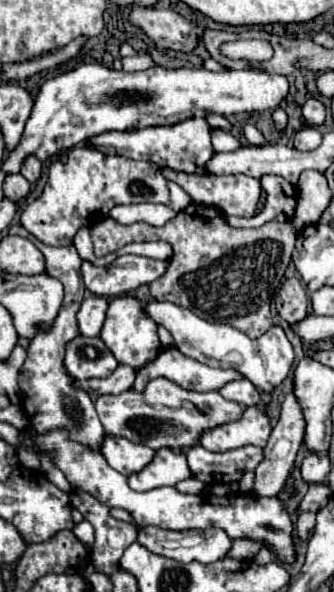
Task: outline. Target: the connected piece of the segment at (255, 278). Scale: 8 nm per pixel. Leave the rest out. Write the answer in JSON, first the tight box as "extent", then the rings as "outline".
{"extent":[91,204,297,338],"outline":[[[191,204],[183,212],[179,212],[171,222],[167,222],[163,228],[151,228],[149,224],[137,222],[131,226],[117,224],[113,218],[105,218],[97,224],[91,226],[91,238],[95,244],[95,254],[105,256],[109,252],[121,250],[125,244],[139,242],[139,240],[165,240],[173,246],[173,256],[171,256],[171,266],[153,284],[149,284],[151,294],[157,300],[169,300],[177,306],[189,308],[197,316],[201,316],[207,322],[213,324],[227,324],[233,326],[241,332],[245,332],[249,338],[259,338],[263,336],[273,324],[271,324],[271,312],[269,304],[271,298],[281,284],[281,278],[285,274],[287,264],[291,262],[291,252],[295,246],[297,230],[291,222],[267,222],[261,228],[231,228],[223,214],[217,208],[211,206],[201,206],[201,204]]]}

